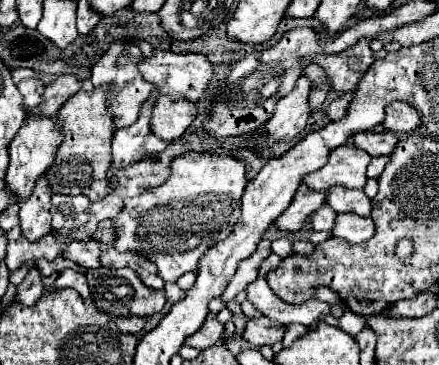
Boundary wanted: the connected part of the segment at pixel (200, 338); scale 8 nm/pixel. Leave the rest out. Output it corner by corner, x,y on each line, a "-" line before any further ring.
207,319
197,333
193,333
191,337
185,339
185,345
195,347
195,349
207,349
219,341
223,329
225,329
223,323
219,323
217,319

